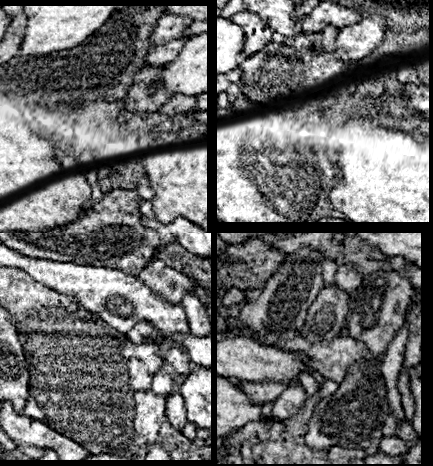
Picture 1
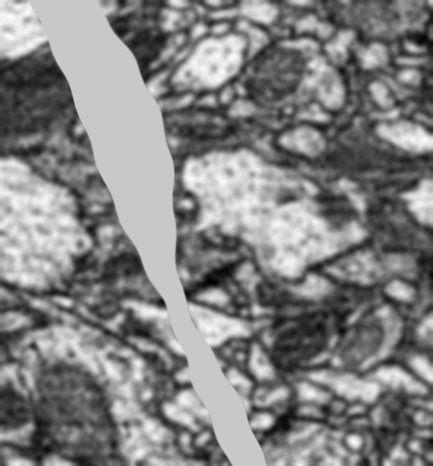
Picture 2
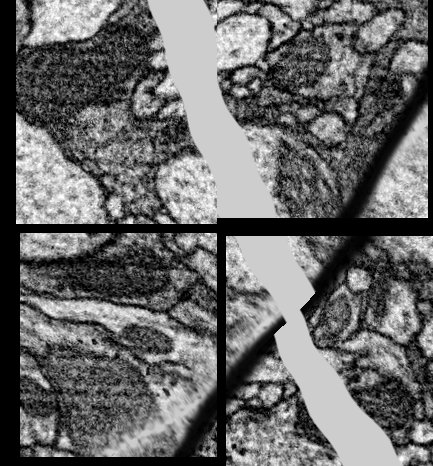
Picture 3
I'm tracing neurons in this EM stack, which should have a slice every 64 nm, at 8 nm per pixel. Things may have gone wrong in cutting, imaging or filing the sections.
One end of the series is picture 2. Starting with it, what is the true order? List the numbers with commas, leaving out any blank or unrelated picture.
2, 3, 1

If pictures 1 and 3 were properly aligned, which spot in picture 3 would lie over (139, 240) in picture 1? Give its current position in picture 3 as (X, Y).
(158, 277)

